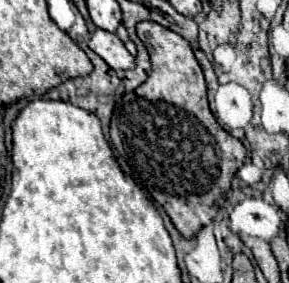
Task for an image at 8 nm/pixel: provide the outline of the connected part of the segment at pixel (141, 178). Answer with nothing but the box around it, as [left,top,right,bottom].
[110,22,246,238]

